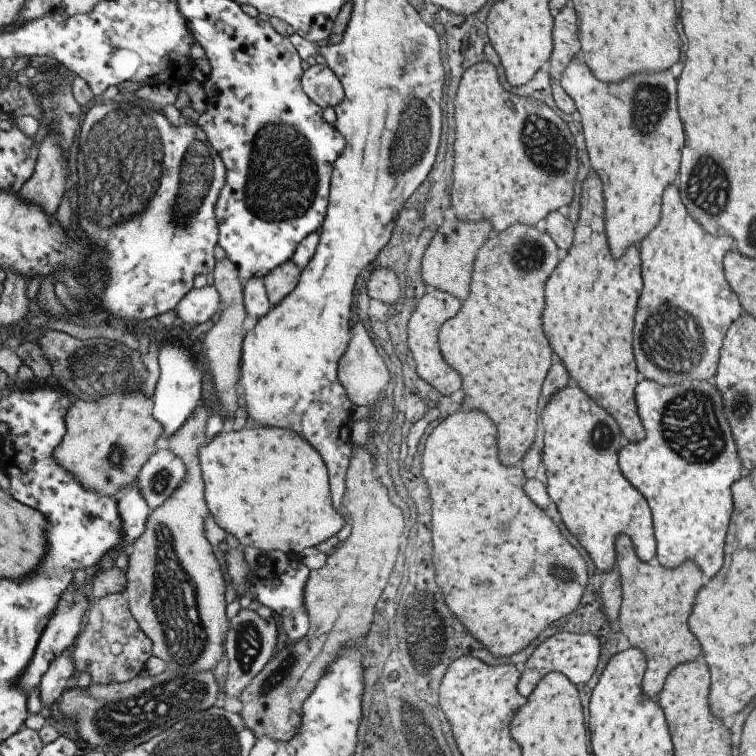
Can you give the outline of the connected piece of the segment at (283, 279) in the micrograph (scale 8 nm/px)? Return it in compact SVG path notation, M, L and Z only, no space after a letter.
M287 260L262 277L271 307L279 304L295 288L300 272L301 270L291 260Z

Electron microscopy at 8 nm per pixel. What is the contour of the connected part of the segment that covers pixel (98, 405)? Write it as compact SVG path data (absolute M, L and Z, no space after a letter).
M141 387L133 392L119 392L99 398L99 400L76 400L65 413L65 434L59 441L57 448L53 450L53 460L69 472L73 478L77 478L79 486L101 494L101 496L115 496L117 490L121 490L136 479L139 470L149 456L155 451L155 442L161 438L161 424L151 416L153 399L146 397Z

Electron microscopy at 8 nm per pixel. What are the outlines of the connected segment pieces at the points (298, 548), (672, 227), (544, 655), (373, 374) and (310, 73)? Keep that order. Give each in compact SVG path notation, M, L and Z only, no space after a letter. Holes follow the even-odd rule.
M277 427L220 431L203 443L197 452L208 514L241 547L253 546L264 553L279 551L299 556L304 548L315 547L343 528L343 518L331 506L325 465L319 454L299 434Z
M675 186L663 190L661 218L639 246L643 290L635 312L633 356L643 378L675 384L713 376L725 330L743 313L721 268L721 258L731 244L727 236L707 234L685 212ZM683 312L689 318L683 318Z
M555 631L531 652L523 666L520 668L517 692L527 698L535 685L545 674L560 672L574 685L585 684L591 678L598 663L600 644L598 638L591 633L569 633L567 631Z
M357 322L351 328L350 334L351 338L349 338L347 348L337 364L337 380L345 388L345 396L352 405L367 406L369 408L387 386L390 372L387 372L387 366L385 366L383 358L377 354L375 344L371 342L371 338L369 338L369 334L367 334L367 330L363 328L361 322Z
M324 64L312 65L301 75L301 88L303 92L319 108L334 107L343 100L344 92L341 82L330 68Z

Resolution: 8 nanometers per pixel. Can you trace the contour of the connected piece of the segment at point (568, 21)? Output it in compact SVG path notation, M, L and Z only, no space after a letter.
M569 6L561 8L558 13L553 15L553 18L551 31L553 48L548 60L550 90L555 106L563 114L571 114L575 110L575 106L569 100L569 96L565 96L565 92L561 90L559 80L565 66L575 57L575 52L577 50L580 52L579 40L577 40L577 22L575 22L575 14Z

